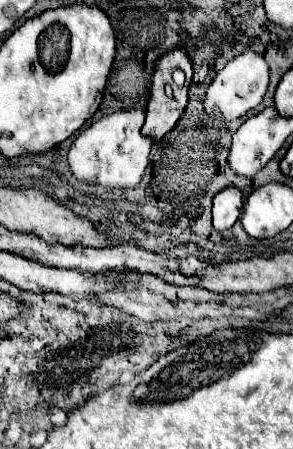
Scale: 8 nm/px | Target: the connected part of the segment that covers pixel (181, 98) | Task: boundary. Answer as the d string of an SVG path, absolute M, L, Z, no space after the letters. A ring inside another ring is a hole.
M173 48L167 54L163 54L157 62L155 62L155 70L153 70L153 78L151 78L151 90L149 90L149 100L147 100L147 120L143 124L143 134L151 136L151 138L163 138L181 118L185 106L187 106L187 94L189 94L189 86L193 80L193 62L189 58L189 54L183 48ZM179 68L185 72L187 80L183 82L183 86L177 86L173 80L173 70Z

